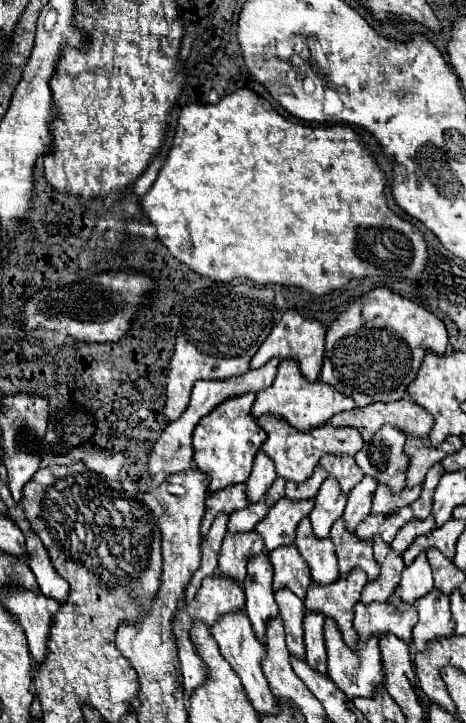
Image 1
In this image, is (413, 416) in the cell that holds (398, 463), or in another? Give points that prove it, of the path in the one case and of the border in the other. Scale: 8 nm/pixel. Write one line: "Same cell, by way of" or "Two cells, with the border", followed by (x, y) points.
Two cells, with the border (363, 443), (368, 443), (372, 436), (379, 432), (380, 428), (383, 428), (386, 424), (401, 428), (404, 432), (407, 432), (407, 437)

